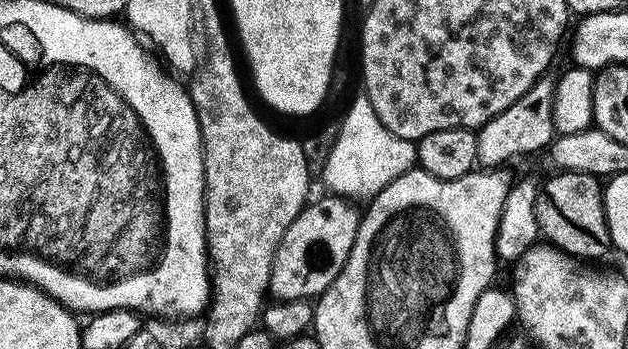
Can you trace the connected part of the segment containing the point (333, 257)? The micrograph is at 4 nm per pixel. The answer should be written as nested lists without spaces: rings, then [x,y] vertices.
[[[338,195],[326,197],[317,203],[310,203],[303,210],[278,248],[268,290],[270,297],[278,303],[310,301],[322,297],[348,263],[357,232],[360,231],[362,213],[348,199]]]

